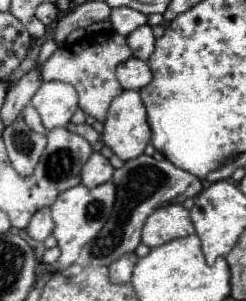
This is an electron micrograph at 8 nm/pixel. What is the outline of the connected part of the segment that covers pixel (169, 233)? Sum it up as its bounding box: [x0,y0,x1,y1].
[141,204,195,248]

